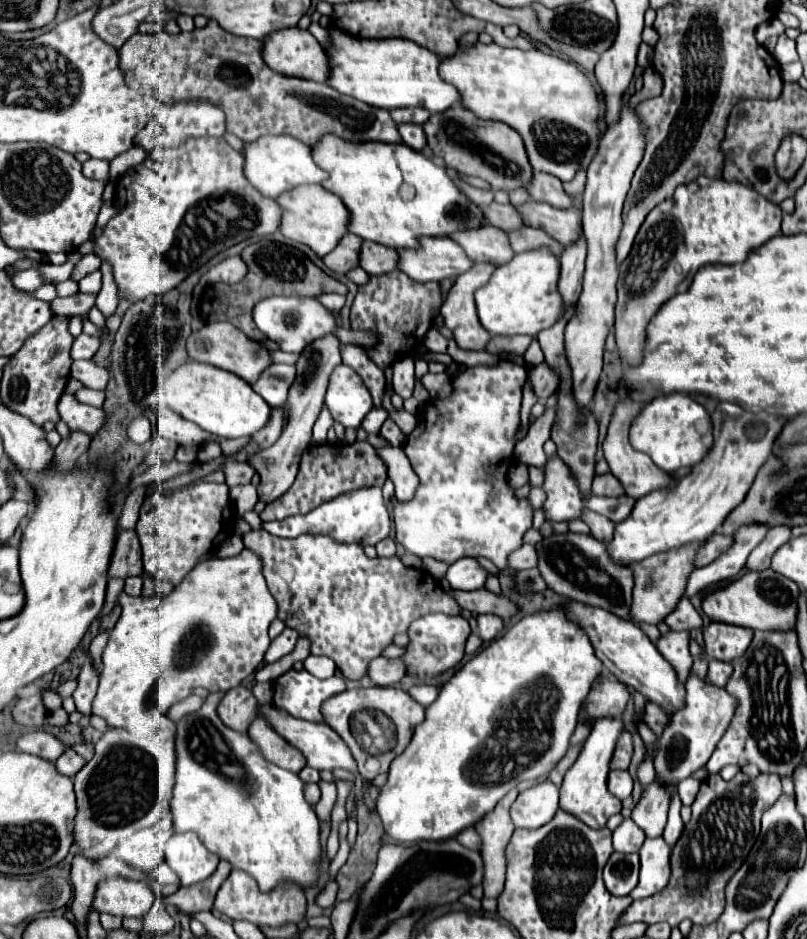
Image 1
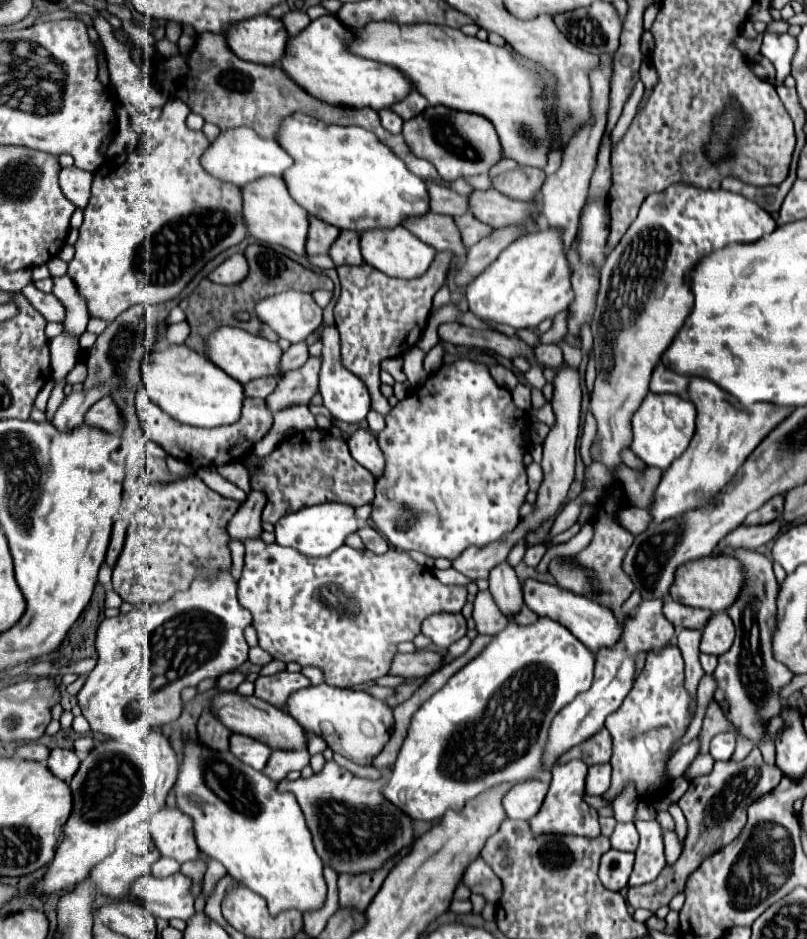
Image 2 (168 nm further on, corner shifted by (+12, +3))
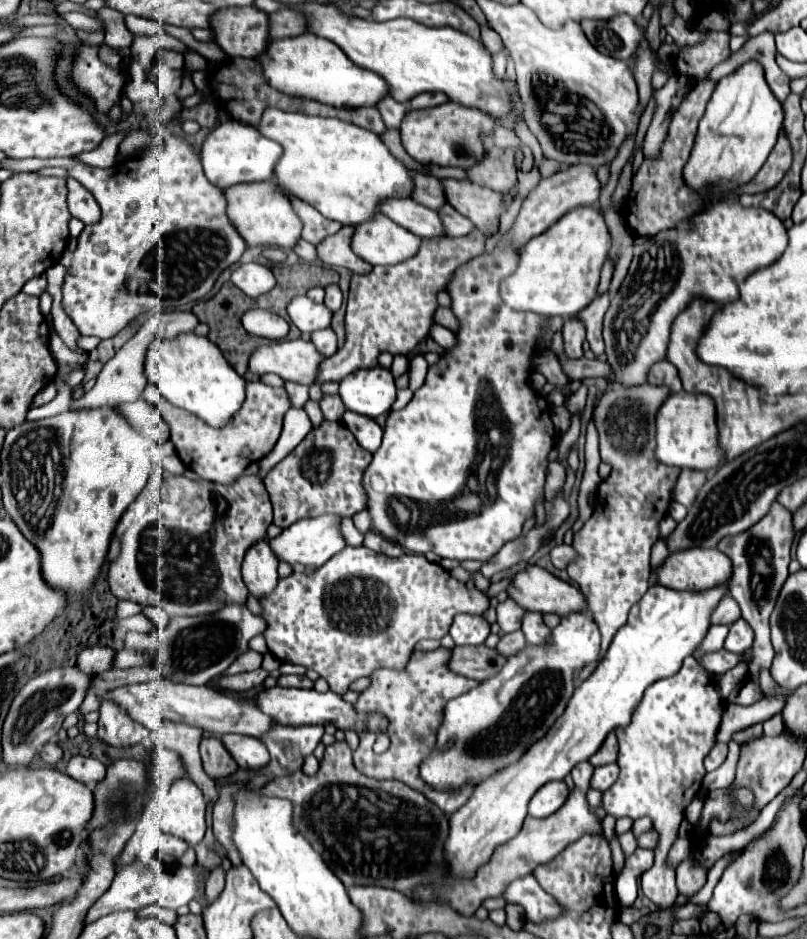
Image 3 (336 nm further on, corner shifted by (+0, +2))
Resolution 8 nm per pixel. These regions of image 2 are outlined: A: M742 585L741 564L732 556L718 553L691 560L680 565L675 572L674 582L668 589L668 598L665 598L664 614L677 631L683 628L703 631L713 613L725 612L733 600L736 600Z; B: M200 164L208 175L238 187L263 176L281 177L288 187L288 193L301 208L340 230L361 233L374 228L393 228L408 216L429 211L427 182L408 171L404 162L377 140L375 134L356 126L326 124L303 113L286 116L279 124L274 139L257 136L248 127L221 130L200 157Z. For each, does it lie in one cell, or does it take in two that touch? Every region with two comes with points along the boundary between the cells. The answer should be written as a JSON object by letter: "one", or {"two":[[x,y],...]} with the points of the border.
{"A":{"two":[[668,598],[691,607],[701,607],[713,612]]},"B":{"two":[[274,138],[290,156],[292,161],[291,165],[281,174],[281,177]]}}

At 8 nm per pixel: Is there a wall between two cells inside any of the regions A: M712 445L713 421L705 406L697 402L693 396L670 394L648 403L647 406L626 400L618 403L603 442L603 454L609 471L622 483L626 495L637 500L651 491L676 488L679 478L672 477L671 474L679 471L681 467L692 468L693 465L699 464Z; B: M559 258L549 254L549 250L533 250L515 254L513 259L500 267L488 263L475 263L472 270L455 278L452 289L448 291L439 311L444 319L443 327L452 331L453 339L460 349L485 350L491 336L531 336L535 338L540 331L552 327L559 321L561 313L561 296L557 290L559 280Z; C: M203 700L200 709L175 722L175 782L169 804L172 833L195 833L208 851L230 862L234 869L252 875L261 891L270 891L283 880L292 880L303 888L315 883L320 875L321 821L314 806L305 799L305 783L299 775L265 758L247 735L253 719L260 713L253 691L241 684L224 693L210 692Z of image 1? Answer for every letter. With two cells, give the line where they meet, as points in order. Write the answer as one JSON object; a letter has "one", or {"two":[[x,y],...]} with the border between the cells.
{"A":{"two":[[643,406],[628,425],[628,442],[636,450],[645,453],[661,470],[670,474]]},"B":{"two":[[495,267],[488,280],[474,292],[477,319],[490,336]]},"C":{"two":[[224,693],[218,703],[217,715],[225,724],[246,733]]}}

